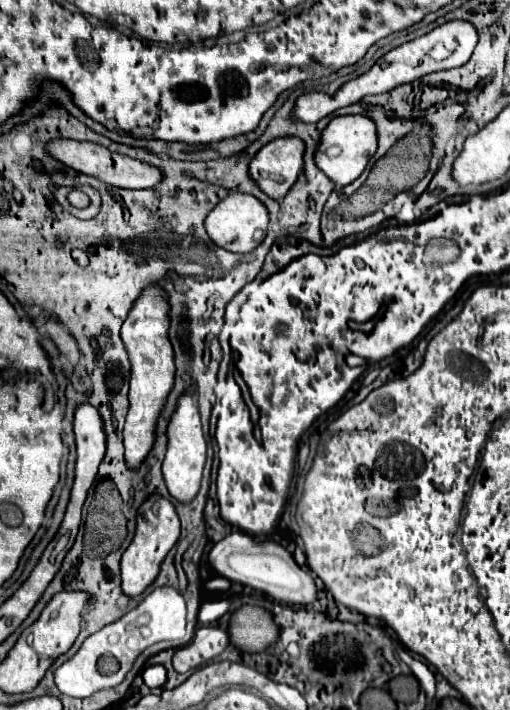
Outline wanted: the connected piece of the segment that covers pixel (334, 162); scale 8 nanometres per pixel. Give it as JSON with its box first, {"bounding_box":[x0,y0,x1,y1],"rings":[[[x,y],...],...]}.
{"bounding_box":[315,116,377,186],"rings":[[[337,116],[321,132],[321,140],[315,150],[315,166],[337,186],[345,186],[359,178],[377,150],[375,124],[367,116]]]}

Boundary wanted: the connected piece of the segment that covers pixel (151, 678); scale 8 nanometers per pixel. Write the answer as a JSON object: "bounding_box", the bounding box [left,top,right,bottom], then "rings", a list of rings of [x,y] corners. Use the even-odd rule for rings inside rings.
{"bounding_box":[143,666,167,688],"rings":[[[149,666],[145,672],[143,672],[143,680],[149,688],[161,688],[167,680],[167,672],[163,666]]]}

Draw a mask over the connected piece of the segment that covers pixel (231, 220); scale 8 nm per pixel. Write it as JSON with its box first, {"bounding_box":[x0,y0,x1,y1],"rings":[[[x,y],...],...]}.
{"bounding_box":[205,194,269,254],"rings":[[[229,194],[207,214],[205,230],[217,248],[235,254],[247,254],[263,242],[267,234],[267,222],[269,222],[269,214],[257,198],[249,194]]]}

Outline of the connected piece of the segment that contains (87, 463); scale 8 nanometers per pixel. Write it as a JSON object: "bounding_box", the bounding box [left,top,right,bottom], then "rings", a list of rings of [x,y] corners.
{"bounding_box":[59,404,105,530],"rings":[[[79,404],[75,410],[73,418],[73,432],[75,432],[75,444],[77,444],[77,460],[75,460],[75,478],[73,478],[73,488],[69,496],[69,504],[65,508],[65,518],[61,522],[59,530],[79,530],[81,524],[81,508],[87,498],[87,490],[93,486],[97,468],[105,456],[105,432],[103,432],[103,422],[99,412],[89,406],[89,404]]]}

